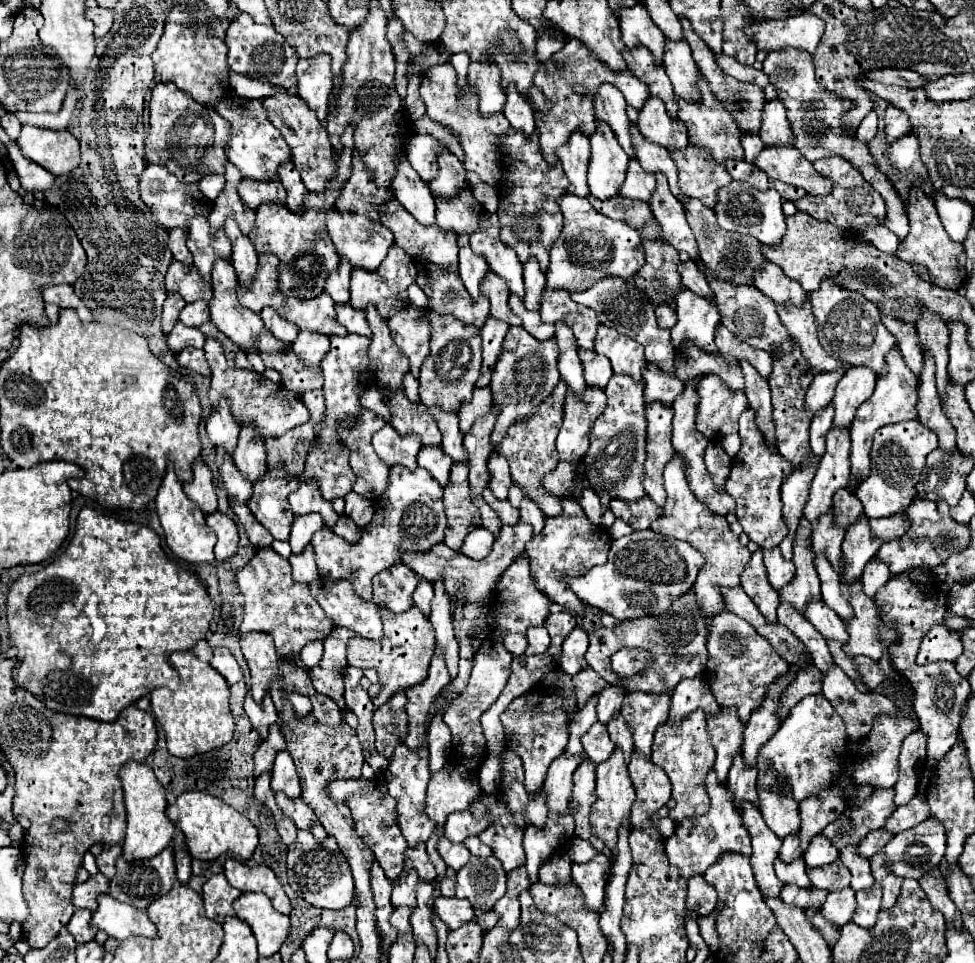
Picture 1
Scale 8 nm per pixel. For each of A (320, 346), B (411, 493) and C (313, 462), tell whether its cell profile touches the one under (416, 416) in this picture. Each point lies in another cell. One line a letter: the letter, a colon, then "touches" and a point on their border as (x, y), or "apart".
A: apart
B: apart
C: apart

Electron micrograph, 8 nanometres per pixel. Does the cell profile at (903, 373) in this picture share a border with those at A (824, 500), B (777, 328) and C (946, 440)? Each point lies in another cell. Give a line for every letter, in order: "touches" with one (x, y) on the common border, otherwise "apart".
A: touches (850, 453)
B: apart
C: touches (917, 397)

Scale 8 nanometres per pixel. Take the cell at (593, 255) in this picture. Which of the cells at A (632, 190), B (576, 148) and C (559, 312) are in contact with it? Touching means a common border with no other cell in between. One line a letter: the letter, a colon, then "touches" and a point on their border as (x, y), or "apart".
A: apart
B: touches (576, 194)
C: touches (558, 288)

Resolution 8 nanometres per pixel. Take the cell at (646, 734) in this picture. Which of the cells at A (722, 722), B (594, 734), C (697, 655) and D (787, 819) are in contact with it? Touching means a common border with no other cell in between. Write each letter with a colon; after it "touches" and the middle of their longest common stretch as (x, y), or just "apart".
A: apart
B: apart
C: touches (648, 692)
D: apart

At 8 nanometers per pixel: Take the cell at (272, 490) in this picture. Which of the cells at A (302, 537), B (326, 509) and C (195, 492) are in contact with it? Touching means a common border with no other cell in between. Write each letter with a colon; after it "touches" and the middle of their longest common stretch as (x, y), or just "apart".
A: touches (291, 527)
B: touches (288, 500)
C: apart

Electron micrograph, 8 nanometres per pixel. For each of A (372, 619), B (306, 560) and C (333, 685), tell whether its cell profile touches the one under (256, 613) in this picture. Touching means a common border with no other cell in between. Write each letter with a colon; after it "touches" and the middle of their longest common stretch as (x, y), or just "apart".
A: touches (320, 606)
B: touches (292, 574)
C: touches (329, 634)

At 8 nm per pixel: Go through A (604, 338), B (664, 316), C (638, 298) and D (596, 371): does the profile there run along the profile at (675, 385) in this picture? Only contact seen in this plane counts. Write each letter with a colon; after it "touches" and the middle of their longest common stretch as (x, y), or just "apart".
A: touches (643, 371)
B: apart
C: touches (659, 369)
D: apart

